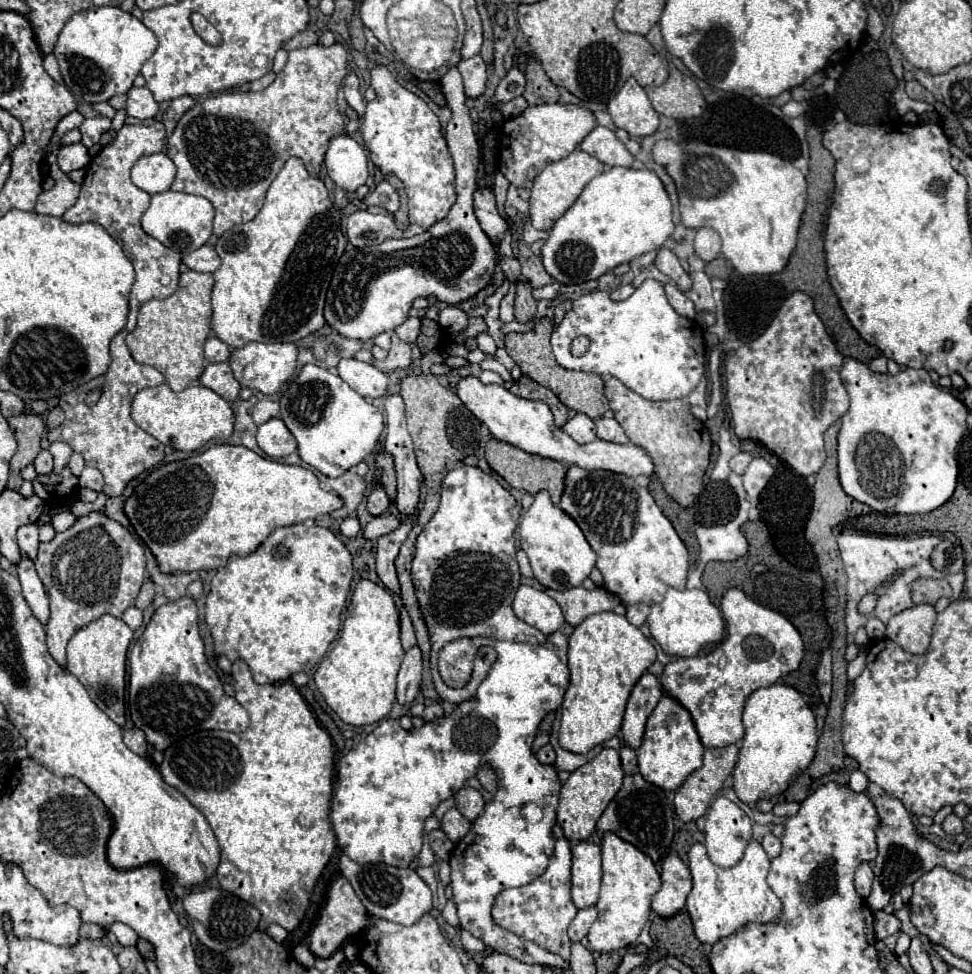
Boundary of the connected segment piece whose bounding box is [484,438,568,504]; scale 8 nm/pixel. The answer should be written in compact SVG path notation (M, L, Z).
M492 438L488 444L486 444L486 462L488 466L500 474L512 488L516 490L524 490L528 494L538 494L540 490L548 490L550 496L552 496L552 504L558 504L560 502L560 494L564 490L564 474L568 470L568 464L564 462L558 462L558 460L550 460L550 458L542 458L542 456L536 456L536 454L528 454L512 444L506 444L506 442L500 442L496 438Z

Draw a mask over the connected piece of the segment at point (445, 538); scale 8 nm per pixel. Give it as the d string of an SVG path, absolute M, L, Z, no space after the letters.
M460 466L448 472L448 476L444 478L440 508L416 540L412 578L414 578L416 598L420 602L420 612L430 632L432 680L440 698L452 704L460 704L472 698L476 694L476 688L450 688L440 680L438 668L436 668L436 656L446 642L462 638L462 636L488 636L494 640L516 640L516 642L528 642L528 644L542 644L546 640L546 636L540 630L522 622L512 612L514 592L520 586L520 572L516 562L516 540L514 540L518 520L520 520L520 508L514 496L506 488L502 488L490 474L482 472L476 466Z

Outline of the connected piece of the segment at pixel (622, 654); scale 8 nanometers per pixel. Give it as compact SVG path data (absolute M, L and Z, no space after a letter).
M600 612L578 624L570 636L570 686L564 696L560 746L574 754L588 754L594 746L614 738L622 726L626 700L636 680L656 660L650 640L624 616Z

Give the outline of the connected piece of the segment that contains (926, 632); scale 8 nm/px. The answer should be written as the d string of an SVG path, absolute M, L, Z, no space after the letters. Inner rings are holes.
M918 604L892 616L886 624L886 636L910 654L924 654L930 644L936 610L932 604Z

